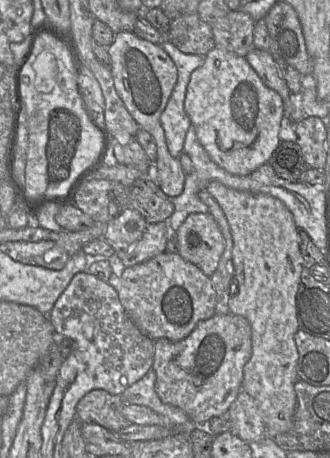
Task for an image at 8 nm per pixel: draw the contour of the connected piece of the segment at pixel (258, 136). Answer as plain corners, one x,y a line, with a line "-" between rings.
215,46
205,55
204,63
195,69
187,85
184,109
195,129
197,139
209,157
228,173
246,176
267,163
277,148
283,118
280,95
268,88
245,57

